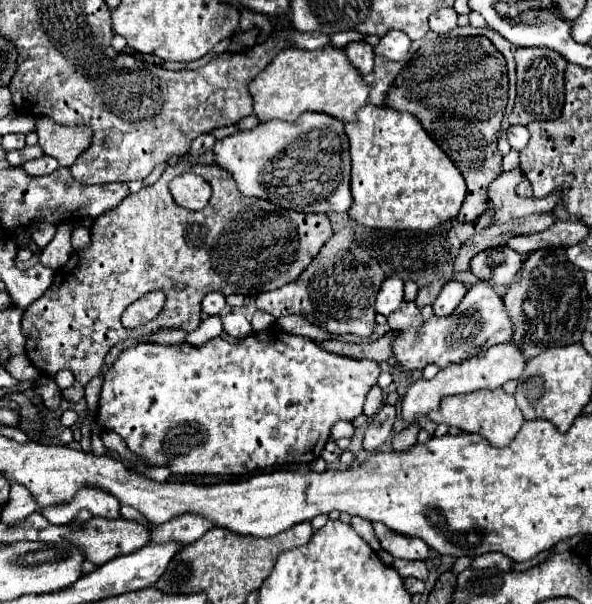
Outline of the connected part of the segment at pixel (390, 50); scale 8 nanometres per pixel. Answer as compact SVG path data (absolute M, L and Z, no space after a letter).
M392 30L386 36L382 36L382 40L374 48L374 52L386 56L388 60L404 60L408 56L410 46L412 46L412 40L404 32Z

